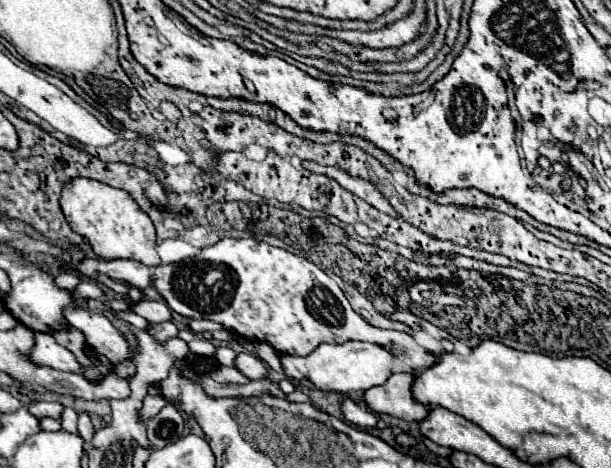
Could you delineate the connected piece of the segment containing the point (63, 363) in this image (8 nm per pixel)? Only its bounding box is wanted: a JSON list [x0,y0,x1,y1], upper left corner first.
[29,333,79,373]

